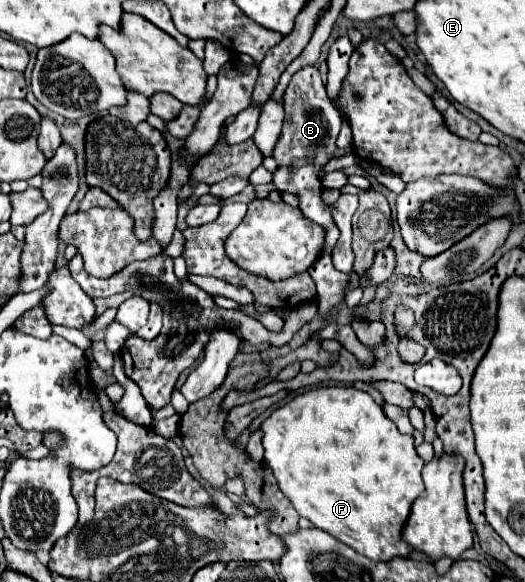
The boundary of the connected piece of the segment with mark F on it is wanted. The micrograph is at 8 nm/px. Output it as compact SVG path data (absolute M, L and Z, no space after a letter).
M315 387L309 389L297 397L293 397L289 403L285 403L283 407L275 409L259 427L263 431L263 447L265 447L265 463L273 469L273 475L279 483L279 489L285 493L285 497L293 503L295 511L309 519L315 527L327 531L329 535L337 537L339 541L343 541L345 545L353 547L355 551L359 551L361 555L373 559L373 561L389 561L393 557L407 557L411 547L407 543L403 543L399 539L401 529L409 517L411 511L411 503L415 501L415 497L419 497L423 493L423 481L421 481L421 469L423 469L423 459L417 455L415 445L413 445L413 437L411 435L403 435L397 431L397 427L391 423L391 419L387 419L387 415L383 413L383 409L373 401L373 397L365 391L357 391L355 387Z

